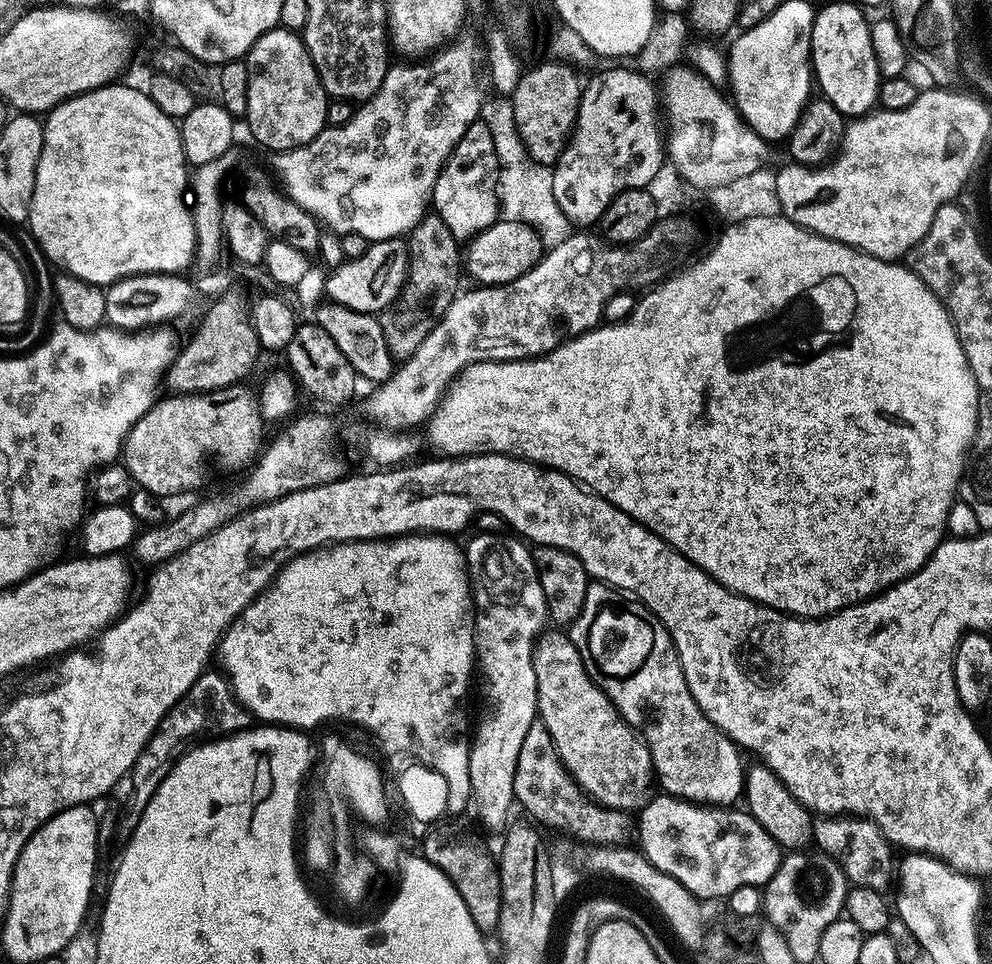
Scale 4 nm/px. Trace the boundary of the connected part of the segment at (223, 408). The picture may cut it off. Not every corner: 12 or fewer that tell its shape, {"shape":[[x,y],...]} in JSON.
{"shape":[[238,383],[157,399],[122,463],[157,498],[247,469],[265,443]]}

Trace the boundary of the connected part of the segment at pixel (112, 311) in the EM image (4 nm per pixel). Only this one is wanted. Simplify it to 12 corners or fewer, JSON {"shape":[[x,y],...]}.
{"shape":[[150,272],[107,285],[113,328],[160,326],[188,308],[180,274]]}

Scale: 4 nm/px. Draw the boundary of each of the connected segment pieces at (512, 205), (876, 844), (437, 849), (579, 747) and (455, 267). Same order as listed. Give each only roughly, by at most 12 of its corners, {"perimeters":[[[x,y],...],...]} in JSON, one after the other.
{"perimeters":[[[507,95],[480,105],[498,165],[503,219],[545,249],[573,225],[554,202],[552,168],[534,162]],[[826,816],[815,847],[849,885],[887,893],[893,845],[869,820]],[[448,822],[422,845],[462,894],[474,926],[492,934],[502,914],[494,852]],[[563,631],[536,639],[538,719],[576,783],[635,813],[650,750]],[[426,214],[407,233],[408,279],[379,313],[408,360],[458,294],[462,248]]]}

